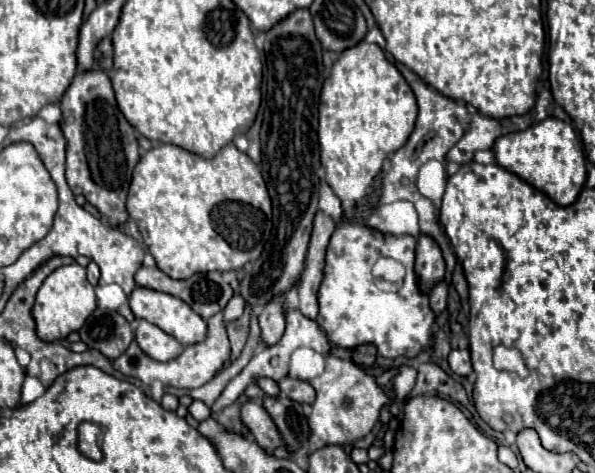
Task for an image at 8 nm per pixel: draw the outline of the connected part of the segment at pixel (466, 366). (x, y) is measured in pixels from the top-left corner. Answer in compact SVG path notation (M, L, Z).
M456 349L456 351L452 351L450 355L448 355L448 365L450 365L450 369L456 373L456 375L462 375L462 377L466 377L466 375L470 375L472 373L472 361L470 361L470 351L460 351L460 349Z

